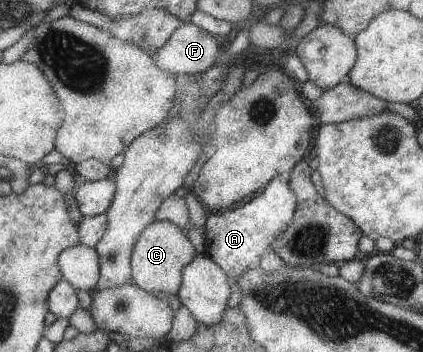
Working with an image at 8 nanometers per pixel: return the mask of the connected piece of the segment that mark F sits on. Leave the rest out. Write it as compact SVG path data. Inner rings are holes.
M191 22L180 24L168 42L156 50L154 58L159 62L160 68L166 68L168 72L176 75L182 74L203 75L206 71L214 67L220 60L221 53L219 45L214 34L202 29Z

